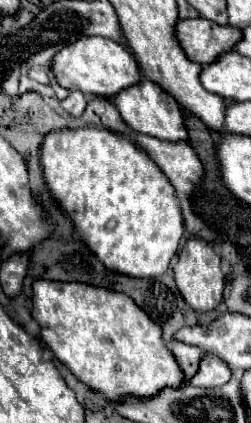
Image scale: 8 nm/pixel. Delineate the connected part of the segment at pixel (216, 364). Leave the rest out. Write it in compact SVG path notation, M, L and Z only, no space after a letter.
M206 354L204 360L200 362L200 370L190 380L190 384L198 388L214 388L214 386L224 386L230 380L230 376L232 370L228 368L228 364L224 364L224 360Z

